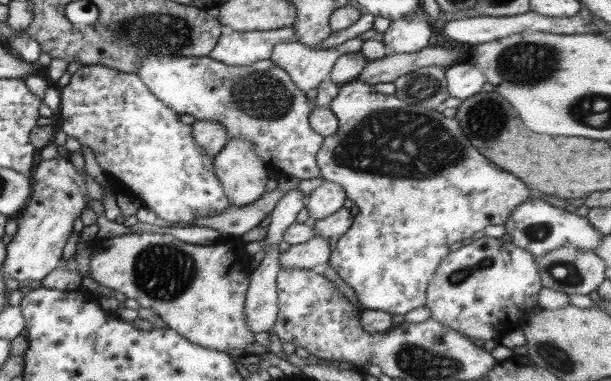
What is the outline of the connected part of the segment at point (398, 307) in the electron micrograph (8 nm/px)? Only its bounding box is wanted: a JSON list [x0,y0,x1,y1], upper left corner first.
[315,79,533,315]

